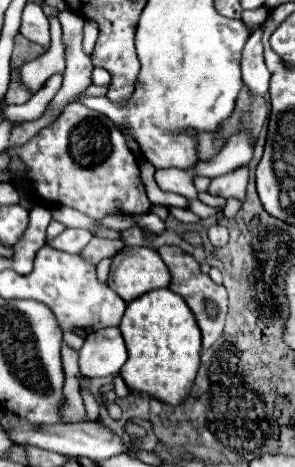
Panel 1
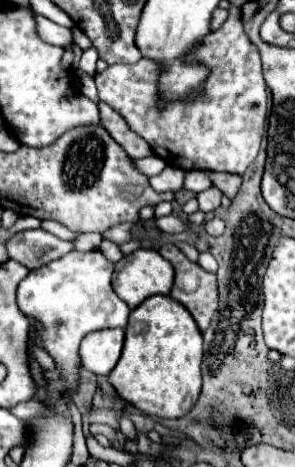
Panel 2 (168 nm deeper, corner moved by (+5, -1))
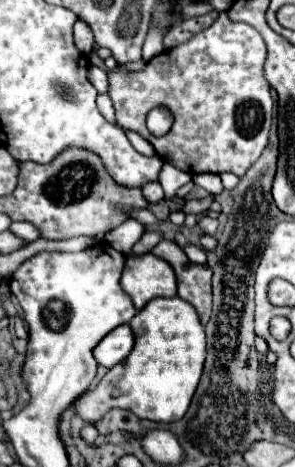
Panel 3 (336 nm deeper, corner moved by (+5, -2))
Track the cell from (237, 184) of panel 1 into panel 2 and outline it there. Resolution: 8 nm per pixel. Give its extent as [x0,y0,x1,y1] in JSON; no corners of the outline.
[198,189,222,211]

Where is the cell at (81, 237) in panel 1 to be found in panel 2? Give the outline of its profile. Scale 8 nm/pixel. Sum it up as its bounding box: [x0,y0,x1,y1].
[6,229,74,269]

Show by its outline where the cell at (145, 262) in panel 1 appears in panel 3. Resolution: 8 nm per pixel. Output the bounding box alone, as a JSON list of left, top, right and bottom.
[120,252,176,310]

